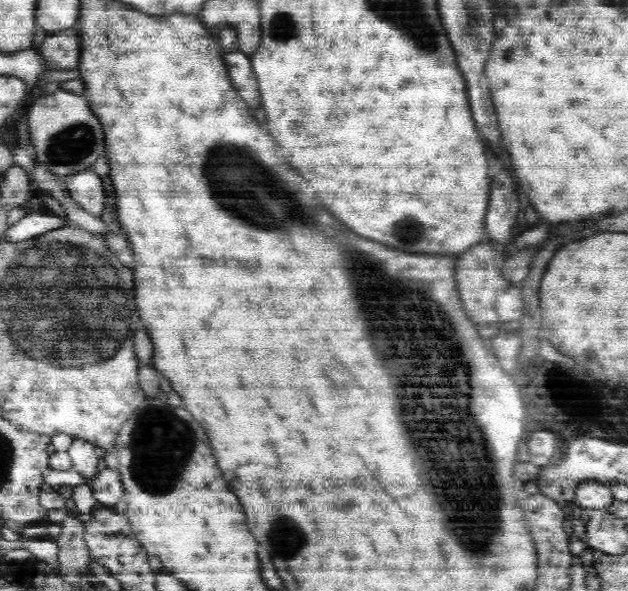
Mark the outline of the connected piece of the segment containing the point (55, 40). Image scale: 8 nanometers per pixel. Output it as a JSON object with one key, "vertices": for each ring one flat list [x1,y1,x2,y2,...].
{"vertices":[[77,27,49,33,45,41,38,47,39,58,54,70,73,70,78,67,80,43,78,43]]}

